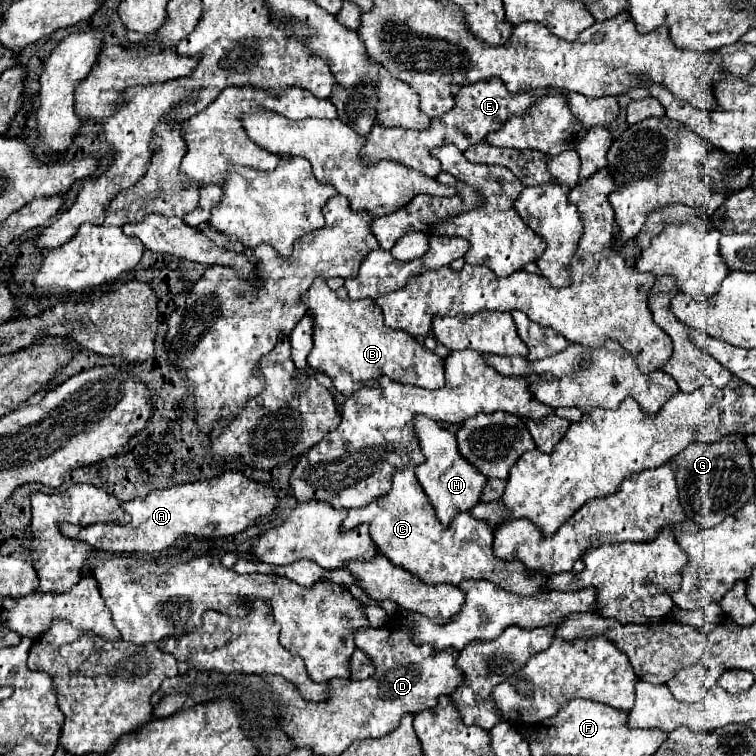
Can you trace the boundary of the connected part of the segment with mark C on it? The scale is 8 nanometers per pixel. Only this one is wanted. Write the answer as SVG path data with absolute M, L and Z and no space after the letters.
M414 467L402 469L394 475L392 489L378 501L350 509L344 521L346 529L352 529L360 523L370 525L370 537L374 539L378 551L386 555L394 565L404 567L412 575L418 575L428 585L460 585L464 579L486 579L504 587L510 593L518 595L536 595L548 575L530 571L522 561L502 561L492 555L492 529L486 521L474 519L470 513L460 513L450 527L442 527L436 519L436 513L426 499L422 487L416 481Z

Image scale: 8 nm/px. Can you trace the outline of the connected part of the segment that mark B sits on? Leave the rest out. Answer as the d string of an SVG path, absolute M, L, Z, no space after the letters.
M316 279L302 299L314 315L314 349L308 355L308 365L330 377L334 389L344 397L350 397L360 387L376 385L382 375L424 389L440 389L446 383L444 359L424 349L414 337L386 329L382 311L372 299L338 299L324 279Z

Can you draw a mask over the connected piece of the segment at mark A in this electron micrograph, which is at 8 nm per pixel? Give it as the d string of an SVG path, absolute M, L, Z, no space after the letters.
M224 471L220 477L208 481L196 481L186 485L174 485L162 491L152 491L146 499L134 499L122 503L124 511L132 515L132 523L94 523L94 525L60 525L66 537L88 543L104 553L160 553L170 547L180 535L196 535L198 539L228 537L242 533L254 519L268 515L278 505L274 487L244 477L240 471Z

